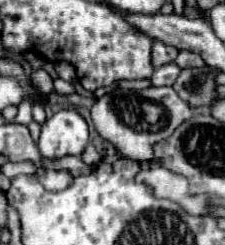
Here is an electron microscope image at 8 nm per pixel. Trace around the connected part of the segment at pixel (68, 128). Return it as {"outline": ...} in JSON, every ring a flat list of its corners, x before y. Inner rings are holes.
{"outline":[[59,110,53,114,41,128,41,138,39,138,39,152,45,158,61,158,67,154,79,156,89,142,89,126,87,122,79,116,75,110]]}

